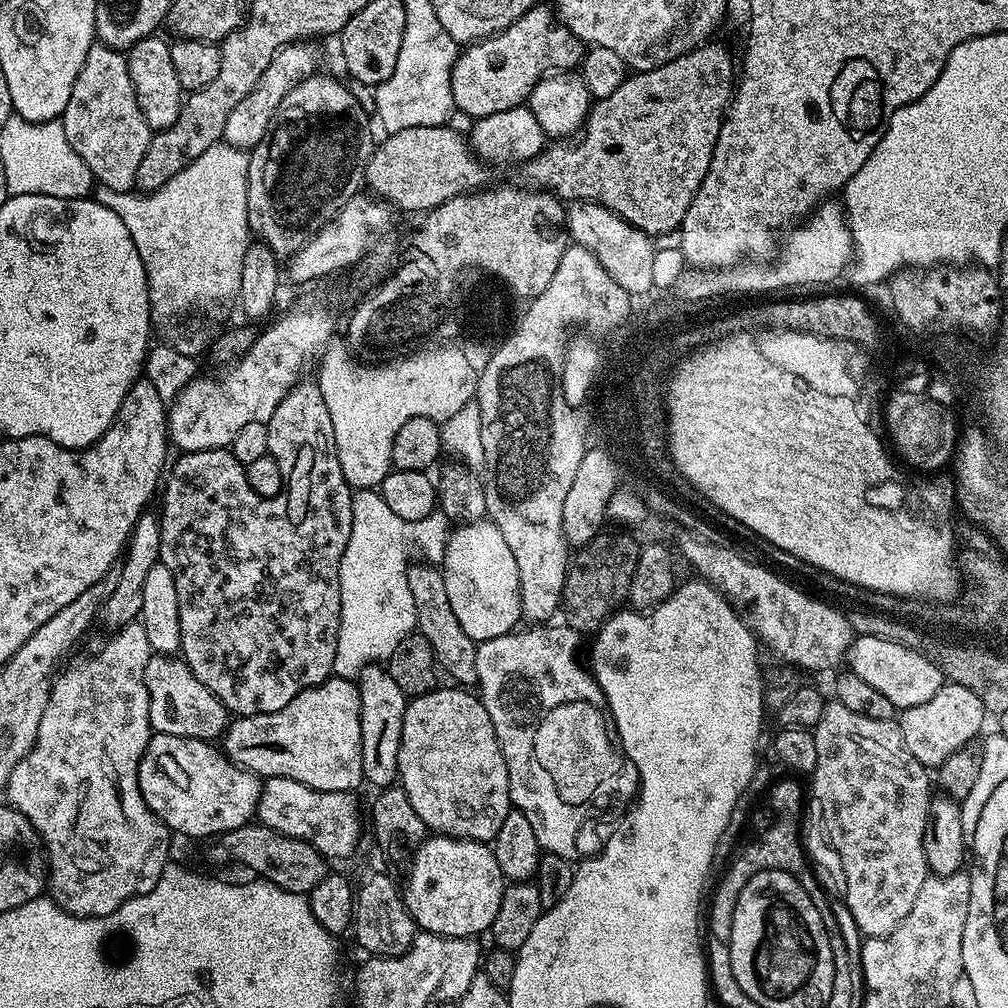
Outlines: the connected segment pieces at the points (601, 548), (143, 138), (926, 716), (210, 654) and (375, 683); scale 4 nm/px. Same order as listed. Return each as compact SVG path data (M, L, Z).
M600 532L571 559L561 596L563 623L581 634L595 633L628 597L640 554L635 538L620 532Z
M99 42L92 45L82 68L78 70L62 123L66 142L70 142L70 146L74 146L74 154L90 166L97 185L115 192L130 192L136 188L138 165L154 133L146 118L142 118L142 110L138 110L134 82L130 82L128 58L123 51Z
M946 682L930 698L930 702L922 702L922 706L910 706L899 713L898 723L902 730L902 738L906 738L906 750L918 758L926 766L938 766L954 750L966 746L981 735L980 727L984 724L986 709L982 698L974 694L974 690L966 690L966 686L958 686Z
M301 379L278 402L278 410L268 419L268 455L278 462L278 470L284 475L283 488L273 496L268 504L270 512L246 512L246 508L230 508L230 457L231 449L215 448L214 450L185 452L178 456L172 470L167 473L162 495L160 517L160 558L174 574L174 586L178 590L178 618L180 619L180 652L188 668L226 706L233 717L253 716L263 712L282 710L290 698L294 698L302 690L313 688L333 675L332 667L336 647L338 646L338 630L340 620L340 579L338 570L342 562L342 554L346 550L346 542L350 542L350 522L352 521L353 489L342 474L342 462L338 462L338 450L334 442L334 422L330 422L330 410L326 410L326 398L322 398L322 390L315 379Z
M379 663L366 665L358 677L360 721L362 722L362 770L373 789L391 788L398 780L398 746L402 742L402 718L408 705L398 682L390 678L387 667Z

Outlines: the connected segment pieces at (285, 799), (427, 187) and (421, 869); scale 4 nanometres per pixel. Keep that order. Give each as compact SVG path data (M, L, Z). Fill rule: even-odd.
M269 776L260 786L255 819L270 830L281 832L283 836L306 841L329 861L344 860L347 856L354 855L360 844L360 808L356 805L356 798L351 792L323 792L302 786L302 782L294 782L294 778Z
M447 123L436 126L415 126L408 130L387 133L384 141L377 143L364 171L364 184L371 195L387 202L393 209L427 214L432 209L450 202L450 198L464 192L477 191L489 183L489 165L472 151L471 143L456 128Z
M429 835L412 855L407 865L408 877L402 880L402 895L406 910L412 915L413 922L421 932L429 932L435 936L450 938L479 937L479 932L487 933L498 915L498 906L502 906L502 894L506 881L498 866L498 858L494 858L491 847L479 840L459 840L453 836Z

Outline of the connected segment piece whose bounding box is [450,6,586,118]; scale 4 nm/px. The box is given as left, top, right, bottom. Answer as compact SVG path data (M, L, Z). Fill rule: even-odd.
M537 6L522 14L518 22L506 26L506 30L467 45L454 62L450 78L455 111L460 114L465 112L466 115L472 116L471 118L502 114L502 110L521 107L534 90L536 83L543 80L545 76L557 70L575 69L586 51L585 45L569 28L558 26L557 20L558 17L551 7Z

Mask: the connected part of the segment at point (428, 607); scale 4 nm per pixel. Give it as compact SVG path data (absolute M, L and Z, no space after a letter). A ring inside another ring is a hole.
M436 566L409 567L408 581L410 594L414 594L416 607L417 629L423 634L434 650L437 665L455 679L455 683L462 686L472 686L477 680L477 641L465 634L454 610L450 607L450 598L446 598L446 582L443 571Z

